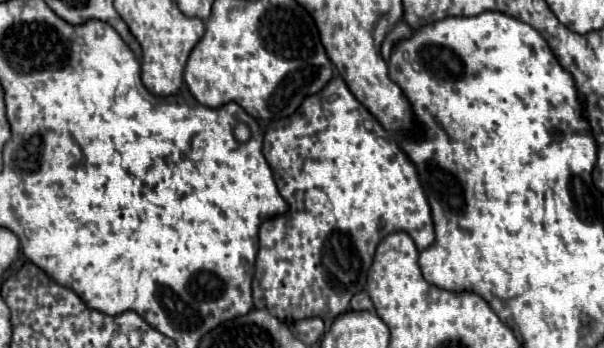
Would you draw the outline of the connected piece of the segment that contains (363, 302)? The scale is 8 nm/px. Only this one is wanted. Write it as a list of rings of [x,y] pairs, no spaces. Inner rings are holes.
[[[360,291],[360,293],[356,293],[354,297],[352,297],[352,301],[350,301],[350,307],[352,309],[356,309],[356,311],[372,311],[374,307],[372,307],[372,301],[370,301],[370,297],[368,297],[368,293],[366,291]]]

